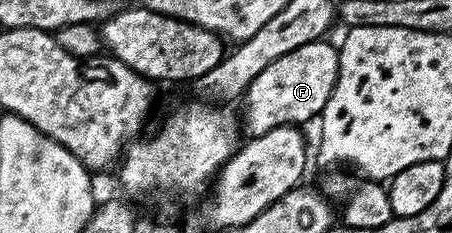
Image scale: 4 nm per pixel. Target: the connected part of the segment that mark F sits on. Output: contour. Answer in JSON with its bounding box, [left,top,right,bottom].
[243,38,339,137]

